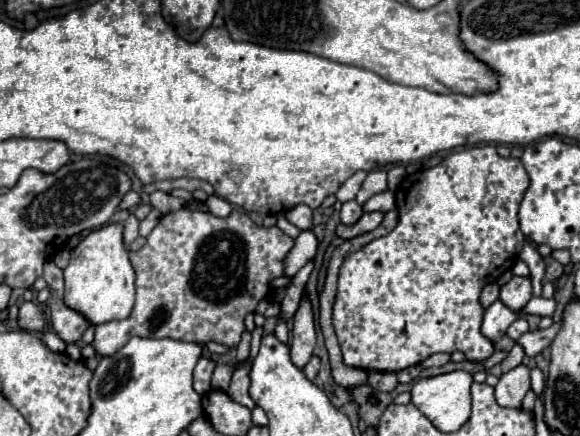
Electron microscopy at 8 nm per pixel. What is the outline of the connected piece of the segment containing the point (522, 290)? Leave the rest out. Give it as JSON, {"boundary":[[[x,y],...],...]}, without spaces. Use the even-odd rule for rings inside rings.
{"boundary":[[[514,276],[514,278],[512,278],[506,286],[502,286],[502,290],[500,290],[500,302],[502,302],[504,306],[508,306],[510,310],[514,310],[514,312],[518,312],[520,308],[524,308],[530,298],[532,298],[530,278]]]}

